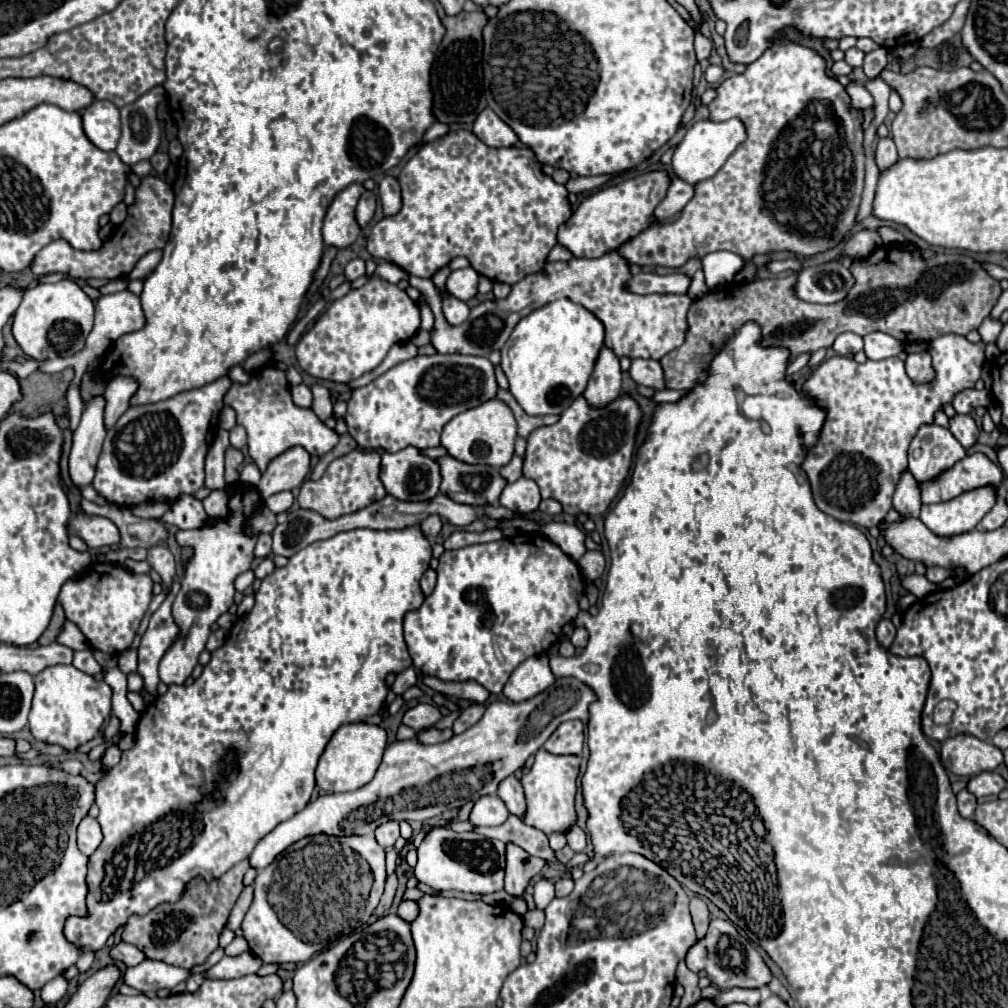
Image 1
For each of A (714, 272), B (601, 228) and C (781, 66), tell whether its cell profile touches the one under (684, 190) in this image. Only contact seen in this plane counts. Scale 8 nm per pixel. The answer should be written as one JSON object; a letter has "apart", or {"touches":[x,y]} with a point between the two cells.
{"A":"apart","B":{"touches":[662,200]},"C":{"touches":[688,201]}}

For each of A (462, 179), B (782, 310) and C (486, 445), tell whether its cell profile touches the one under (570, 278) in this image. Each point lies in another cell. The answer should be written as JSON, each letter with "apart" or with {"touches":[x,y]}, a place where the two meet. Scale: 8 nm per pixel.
{"A":{"touches":[530,274]},"B":{"touches":[686,332]},"C":"apart"}

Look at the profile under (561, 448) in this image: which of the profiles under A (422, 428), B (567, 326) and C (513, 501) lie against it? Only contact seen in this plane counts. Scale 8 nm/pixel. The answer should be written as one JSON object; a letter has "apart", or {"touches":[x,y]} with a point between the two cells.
{"A":"apart","B":{"touches":[570,404]},"C":{"touches":[536,484]}}

